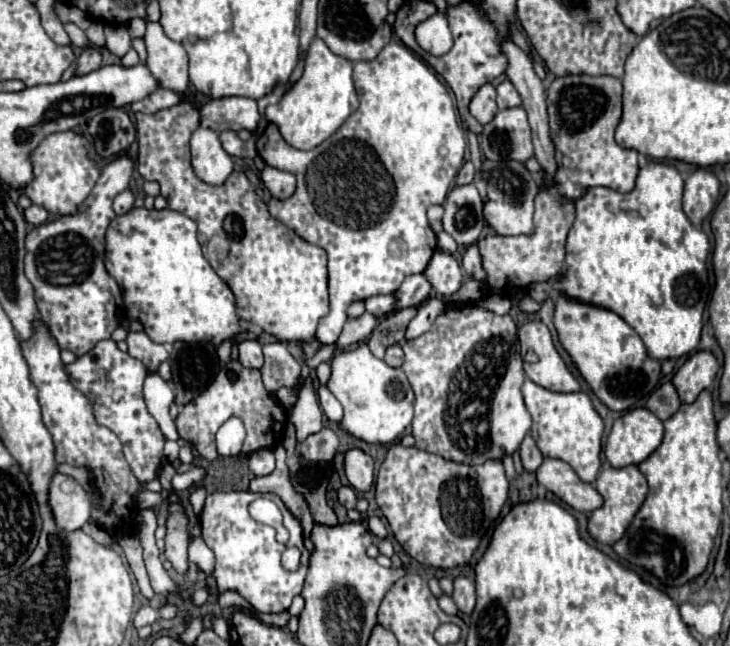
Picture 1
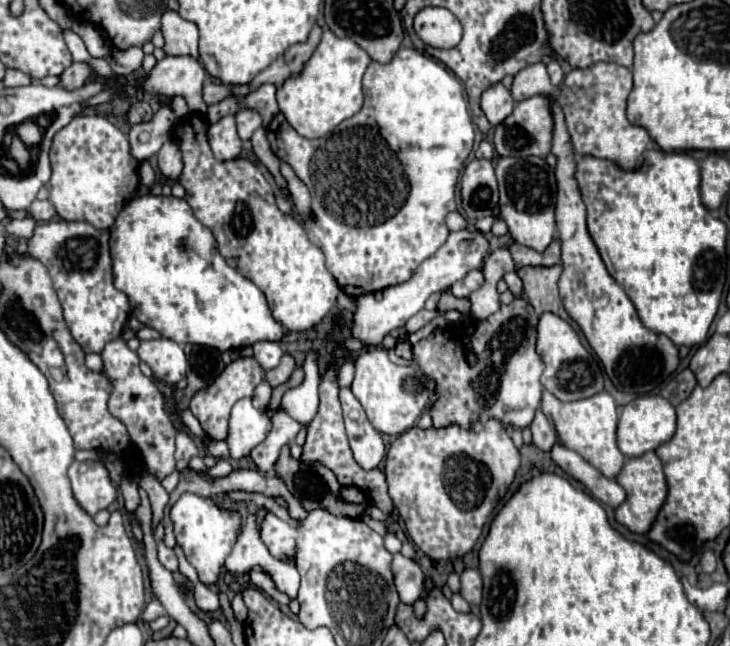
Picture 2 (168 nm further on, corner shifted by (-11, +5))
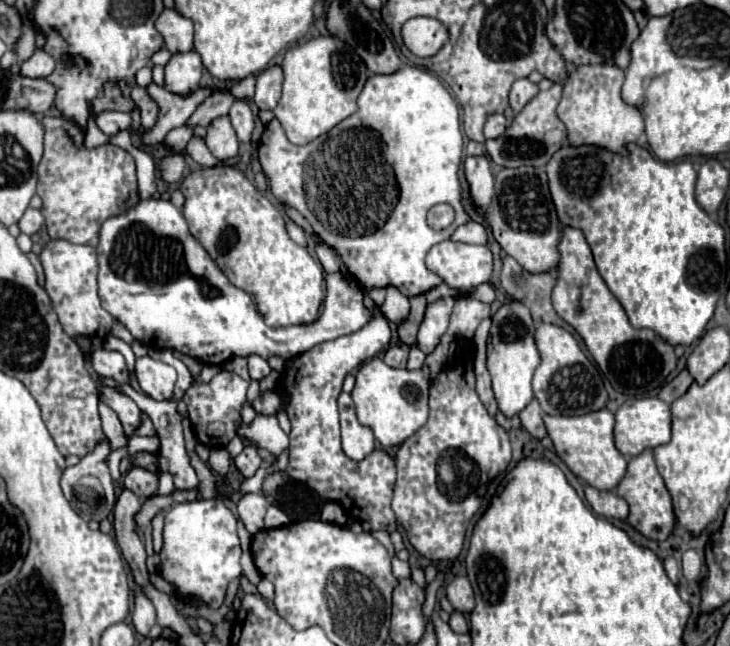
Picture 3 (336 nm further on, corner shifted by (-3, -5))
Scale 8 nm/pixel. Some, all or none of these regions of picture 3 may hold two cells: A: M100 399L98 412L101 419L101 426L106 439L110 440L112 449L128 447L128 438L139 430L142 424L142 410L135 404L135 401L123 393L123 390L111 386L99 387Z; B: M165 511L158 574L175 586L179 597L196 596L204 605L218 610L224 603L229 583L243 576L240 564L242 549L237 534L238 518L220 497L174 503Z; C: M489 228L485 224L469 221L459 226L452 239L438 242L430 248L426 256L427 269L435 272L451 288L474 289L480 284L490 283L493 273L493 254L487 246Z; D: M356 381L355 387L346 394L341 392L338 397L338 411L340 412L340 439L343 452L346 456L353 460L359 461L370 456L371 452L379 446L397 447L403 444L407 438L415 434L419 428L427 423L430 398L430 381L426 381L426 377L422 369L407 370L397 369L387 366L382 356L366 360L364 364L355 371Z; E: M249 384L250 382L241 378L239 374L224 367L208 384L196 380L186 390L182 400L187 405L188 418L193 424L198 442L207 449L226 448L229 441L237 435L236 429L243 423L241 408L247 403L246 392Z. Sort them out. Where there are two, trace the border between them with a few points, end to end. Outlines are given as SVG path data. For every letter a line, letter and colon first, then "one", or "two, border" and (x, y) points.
A: two, border (100, 399), (114, 411), (127, 438)
B: one
C: two, border (451, 239), (464, 243), (486, 245)
D: two, border (350, 394), (356, 417), (372, 431), (377, 444)
E: one

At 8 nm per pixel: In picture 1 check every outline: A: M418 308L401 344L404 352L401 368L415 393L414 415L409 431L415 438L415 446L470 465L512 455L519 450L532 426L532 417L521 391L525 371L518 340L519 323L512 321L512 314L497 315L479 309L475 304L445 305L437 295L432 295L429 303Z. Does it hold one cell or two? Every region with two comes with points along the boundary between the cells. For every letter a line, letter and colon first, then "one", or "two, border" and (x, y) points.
A: two, border (446, 305), (429, 329), (414, 338), (405, 340)

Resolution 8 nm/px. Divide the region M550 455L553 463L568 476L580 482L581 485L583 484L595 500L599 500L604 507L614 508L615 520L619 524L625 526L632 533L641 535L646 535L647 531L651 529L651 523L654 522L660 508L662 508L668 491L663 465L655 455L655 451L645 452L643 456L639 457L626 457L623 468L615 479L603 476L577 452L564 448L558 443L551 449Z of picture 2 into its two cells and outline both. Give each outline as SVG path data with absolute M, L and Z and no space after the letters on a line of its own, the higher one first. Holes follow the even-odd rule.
M558 443L551 449L551 459L568 476L580 482L591 493L595 500L599 500L604 507L618 508L626 499L623 487L615 479L603 476L599 470L586 462L577 452L564 448Z
M655 451L645 452L643 456L639 457L626 457L623 468L617 474L615 480L626 493L623 504L615 509L615 520L632 533L646 535L667 497L668 486L662 462L655 455Z

